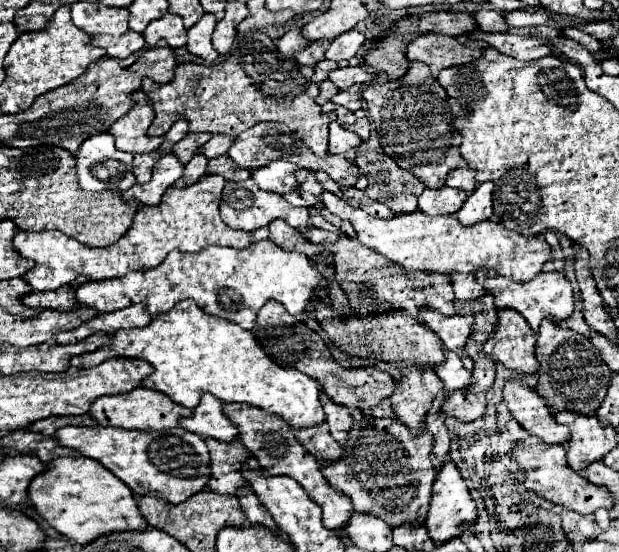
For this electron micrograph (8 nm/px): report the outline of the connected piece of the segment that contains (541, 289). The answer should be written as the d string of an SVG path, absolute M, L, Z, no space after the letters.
M480 267L476 271L476 277L478 281L484 285L484 289L488 293L494 295L496 299L496 307L508 307L508 309L514 309L518 313L522 313L528 321L528 325L538 331L540 327L540 321L544 317L552 317L554 321L564 321L572 315L574 311L574 299L572 299L572 285L570 281L564 277L564 273L540 273L538 277L534 277L532 281L526 281L526 283L520 283L520 281L512 281L504 275L498 275L496 271L492 269L486 269L486 267Z

